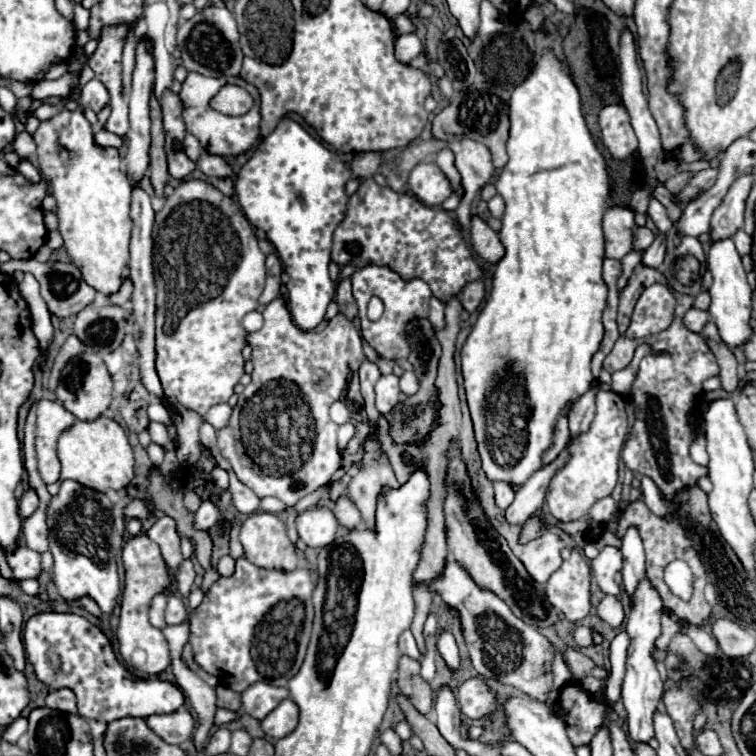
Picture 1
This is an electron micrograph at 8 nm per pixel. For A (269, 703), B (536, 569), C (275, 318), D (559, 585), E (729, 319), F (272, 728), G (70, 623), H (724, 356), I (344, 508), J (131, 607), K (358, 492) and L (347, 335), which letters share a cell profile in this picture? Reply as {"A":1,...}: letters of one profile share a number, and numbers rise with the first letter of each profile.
{"A":1,"B":2,"C":3,"D":4,"E":5,"F":6,"G":7,"H":8,"I":9,"J":10,"K":11,"L":3}

